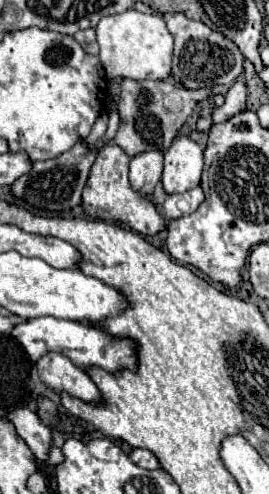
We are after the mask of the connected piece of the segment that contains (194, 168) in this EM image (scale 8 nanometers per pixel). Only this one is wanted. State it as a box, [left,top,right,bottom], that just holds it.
[163,135,203,193]

